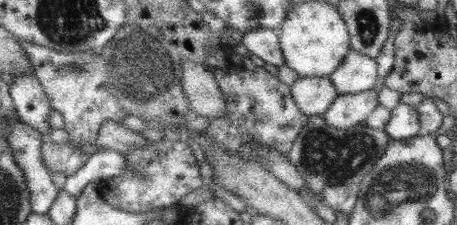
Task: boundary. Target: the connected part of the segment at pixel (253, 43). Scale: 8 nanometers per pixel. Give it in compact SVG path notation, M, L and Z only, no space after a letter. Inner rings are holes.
M242 28L242 44L266 63L280 66L285 64L283 52L281 52L280 42L277 32L272 29L249 29Z

